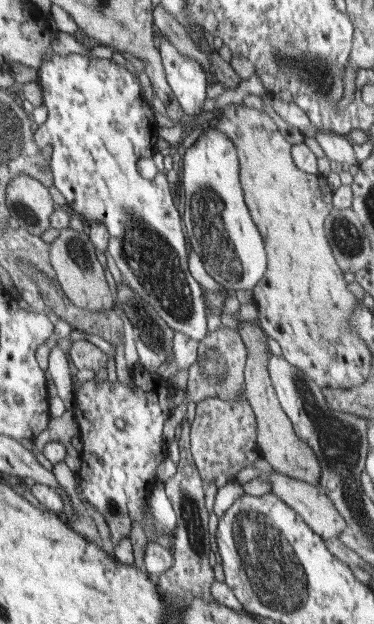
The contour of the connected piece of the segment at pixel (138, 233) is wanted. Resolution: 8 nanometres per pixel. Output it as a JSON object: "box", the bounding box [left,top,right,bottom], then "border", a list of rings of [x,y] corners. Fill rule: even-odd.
{"box":[34,51,210,341],"border":[[[52,51],[47,60],[46,57],[47,54],[43,56],[42,65],[38,69],[38,86],[43,92],[43,100],[45,106],[48,108],[48,118],[45,120],[45,123],[39,125],[37,131],[34,132],[34,142],[37,143],[38,148],[47,146],[47,144],[52,148],[50,165],[51,172],[53,172],[54,185],[66,198],[66,204],[69,206],[69,210],[76,214],[79,213],[86,224],[105,224],[105,228],[107,228],[110,234],[108,250],[114,258],[123,276],[123,280],[125,280],[143,300],[146,300],[174,331],[182,332],[193,340],[202,341],[209,333],[207,331],[207,314],[210,307],[205,303],[205,297],[203,295],[205,290],[203,290],[202,286],[194,279],[194,276],[189,270],[189,244],[185,242],[185,234],[183,233],[184,225],[181,214],[179,214],[179,210],[177,210],[173,203],[173,196],[171,195],[165,172],[158,173],[153,179],[145,180],[138,171],[138,160],[141,160],[141,158],[151,158],[154,153],[157,152],[158,130],[162,122],[153,107],[144,97],[139,78],[135,77],[130,69],[115,63],[113,59],[93,58],[93,56],[80,55],[79,53],[69,53],[68,55],[62,56]]]}

